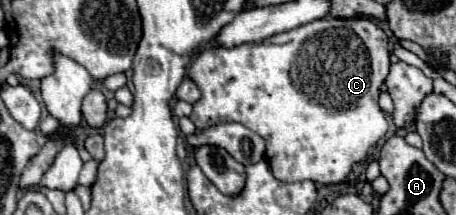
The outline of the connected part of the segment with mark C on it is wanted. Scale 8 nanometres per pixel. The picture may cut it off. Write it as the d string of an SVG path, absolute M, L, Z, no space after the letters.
M323 18L323 20L313 20L305 26L299 26L295 30L283 32L281 36L275 36L271 40L263 40L263 42L249 42L249 44L241 44L235 48L225 48L225 46L217 46L217 48L209 48L203 50L191 64L189 68L189 78L195 80L195 84L199 84L201 88L201 100L193 104L193 114L191 114L191 122L199 128L211 128L213 124L223 124L223 122L239 122L243 126L247 126L249 130L257 132L259 136L265 138L267 142L267 162L271 166L271 172L277 180L281 182L299 182L299 180L313 180L315 184L337 184L343 182L347 178L347 174L351 172L351 166L357 162L363 162L367 158L369 148L373 148L387 132L387 120L377 104L379 98L379 88L387 78L389 72L389 50L387 50L387 34L383 32L383 28L373 20L373 18Z

